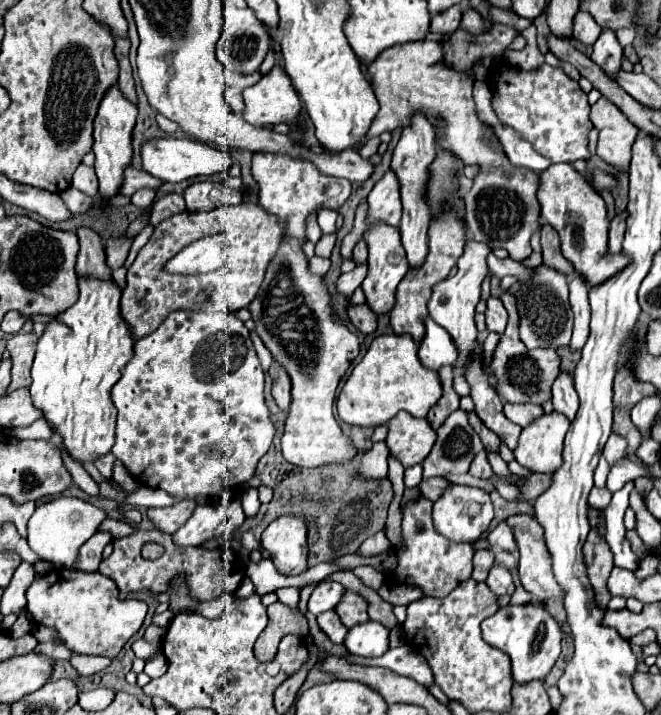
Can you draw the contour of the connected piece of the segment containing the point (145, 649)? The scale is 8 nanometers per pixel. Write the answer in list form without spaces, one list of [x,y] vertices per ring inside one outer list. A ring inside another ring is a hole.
[[[138,639],[138,641],[134,641],[132,649],[134,649],[136,657],[140,657],[140,659],[148,659],[150,655],[154,655],[154,653],[162,651],[162,649],[158,647],[158,643],[148,643],[146,639]]]

